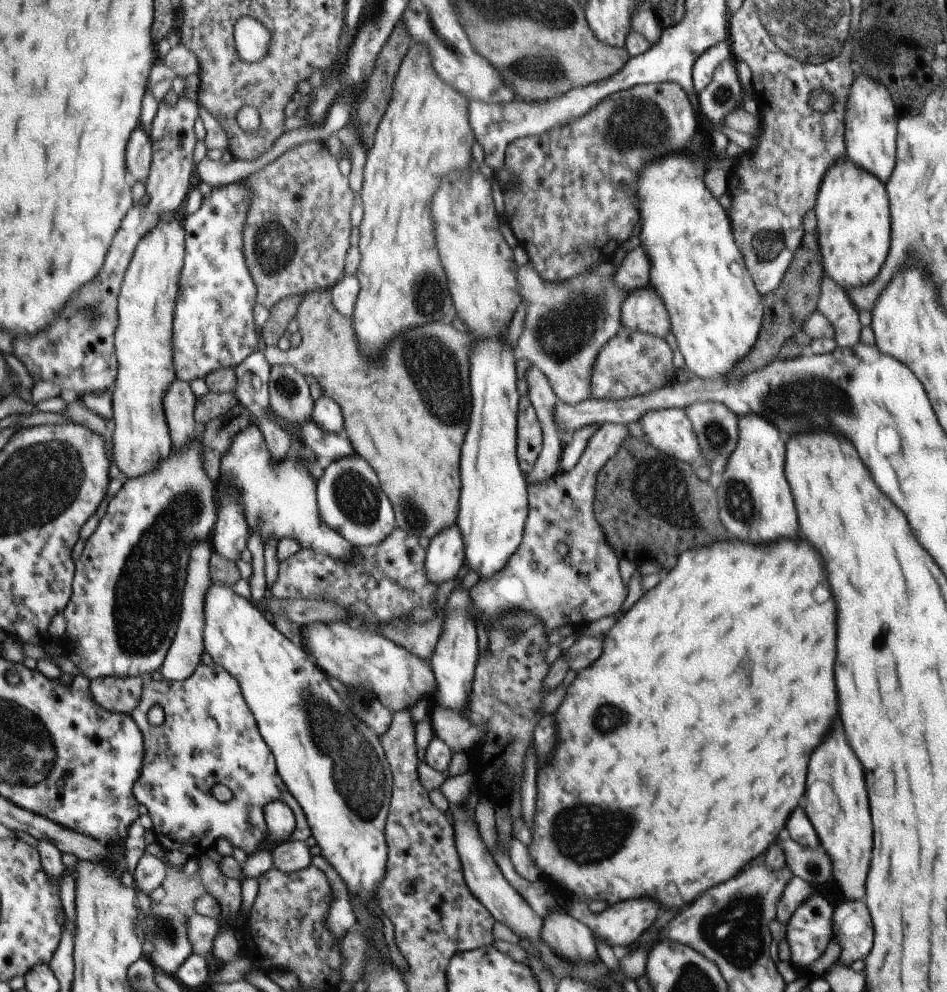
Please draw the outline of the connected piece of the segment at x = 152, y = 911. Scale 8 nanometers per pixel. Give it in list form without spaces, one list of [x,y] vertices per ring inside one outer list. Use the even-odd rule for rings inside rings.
[[[150,900],[149,904],[149,917],[143,917],[145,924],[148,927],[149,935],[151,937],[152,950],[147,953],[145,957],[152,964],[152,966],[158,971],[165,972],[166,974],[174,974],[179,968],[179,964],[185,960],[191,952],[191,944],[187,940],[187,917],[185,914],[179,912],[175,906],[169,906],[169,904],[163,904],[158,902],[153,903]]]

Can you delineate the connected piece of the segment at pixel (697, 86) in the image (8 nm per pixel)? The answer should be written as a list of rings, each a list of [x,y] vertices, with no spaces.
[[[725,38],[723,42],[717,42],[701,52],[691,66],[691,84],[694,93],[703,91],[703,88],[711,81],[713,70],[727,58],[731,58],[730,41]]]

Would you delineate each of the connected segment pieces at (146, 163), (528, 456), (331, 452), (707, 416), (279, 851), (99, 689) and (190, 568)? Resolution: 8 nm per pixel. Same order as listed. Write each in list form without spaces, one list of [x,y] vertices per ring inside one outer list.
[[[141,126],[131,132],[125,146],[125,158],[129,182],[146,182],[151,162],[151,140]]]
[[[517,364],[518,410],[516,416],[516,460],[519,470],[525,474],[533,468],[533,464],[542,448],[542,433],[535,410],[527,398],[527,382],[525,382],[525,366]]]
[[[311,420],[301,426],[299,438],[301,438],[303,446],[315,454],[319,466],[323,469],[333,460],[347,458],[353,454],[353,448],[349,446],[347,438],[340,438],[338,434],[333,434],[333,432],[325,432]]]
[[[693,402],[681,408],[687,416],[699,450],[710,464],[717,456],[729,457],[737,444],[737,418],[723,404]]]
[[[289,840],[275,846],[271,852],[271,867],[277,868],[277,872],[289,874],[303,870],[310,865],[308,846],[304,841]]]
[[[142,676],[89,679],[89,696],[105,712],[127,714],[141,698]]]
[[[199,540],[187,560],[187,576],[181,592],[181,612],[176,627],[176,632],[164,660],[158,669],[163,680],[167,682],[179,682],[188,678],[195,670],[195,666],[200,664],[200,656],[203,652],[202,635],[203,635],[203,596],[207,594],[207,586],[211,581],[208,572],[208,561],[211,556],[212,548],[206,540]]]

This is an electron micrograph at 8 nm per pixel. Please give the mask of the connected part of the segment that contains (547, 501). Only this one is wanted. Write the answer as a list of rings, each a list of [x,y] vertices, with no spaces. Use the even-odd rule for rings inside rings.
[[[601,424],[587,440],[587,445],[575,466],[568,473],[561,472],[552,478],[545,478],[539,484],[529,484],[526,489],[527,514],[520,543],[515,552],[505,561],[499,571],[483,577],[469,588],[469,600],[472,602],[472,619],[481,617],[486,630],[505,609],[521,609],[535,613],[544,624],[547,632],[558,626],[577,626],[589,624],[603,616],[615,614],[620,609],[627,588],[621,583],[617,563],[619,559],[606,543],[604,534],[595,520],[592,506],[594,503],[595,474],[619,449],[621,442],[631,436],[627,424]]]

